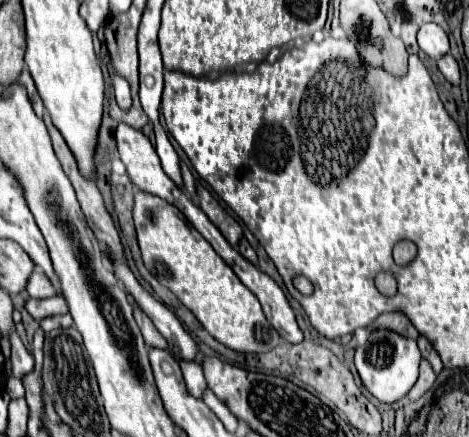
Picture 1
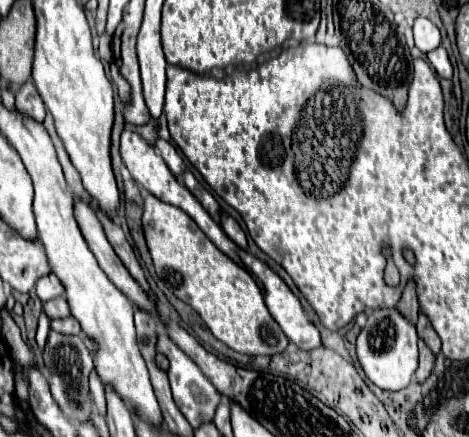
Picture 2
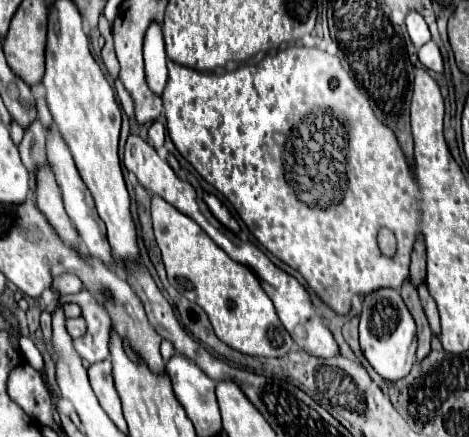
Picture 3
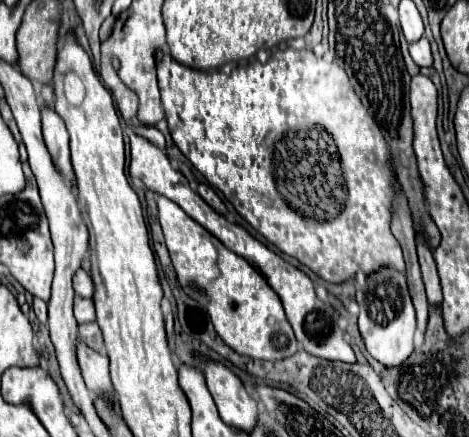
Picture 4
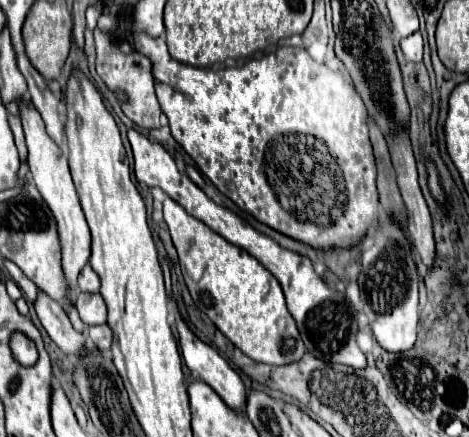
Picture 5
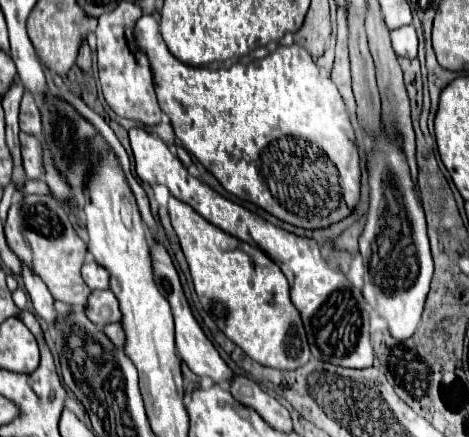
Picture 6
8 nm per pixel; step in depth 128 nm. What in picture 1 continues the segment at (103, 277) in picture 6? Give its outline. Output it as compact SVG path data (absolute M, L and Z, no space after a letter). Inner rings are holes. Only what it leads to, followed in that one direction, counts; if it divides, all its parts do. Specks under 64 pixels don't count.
M38 268L28 278L26 292L28 292L30 298L50 298L50 296L56 296L56 288L50 284L50 280Z

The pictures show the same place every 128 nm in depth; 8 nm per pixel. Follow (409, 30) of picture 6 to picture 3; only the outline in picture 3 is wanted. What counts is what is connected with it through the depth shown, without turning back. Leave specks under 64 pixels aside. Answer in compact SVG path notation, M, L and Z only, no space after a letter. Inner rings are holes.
M428 42L424 44L420 50L418 50L418 58L420 62L434 70L434 72L442 72L444 70L444 62L442 62L442 54L440 54L440 48L436 46L436 42Z

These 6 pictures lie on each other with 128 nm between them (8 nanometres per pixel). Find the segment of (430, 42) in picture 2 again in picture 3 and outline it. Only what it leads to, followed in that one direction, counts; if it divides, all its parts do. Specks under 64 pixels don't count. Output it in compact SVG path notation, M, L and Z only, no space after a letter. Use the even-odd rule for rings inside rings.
M410 12L406 16L406 26L408 26L408 34L414 42L416 48L424 46L428 40L432 40L432 34L428 30L428 24L424 22L424 18L418 14L418 12Z

